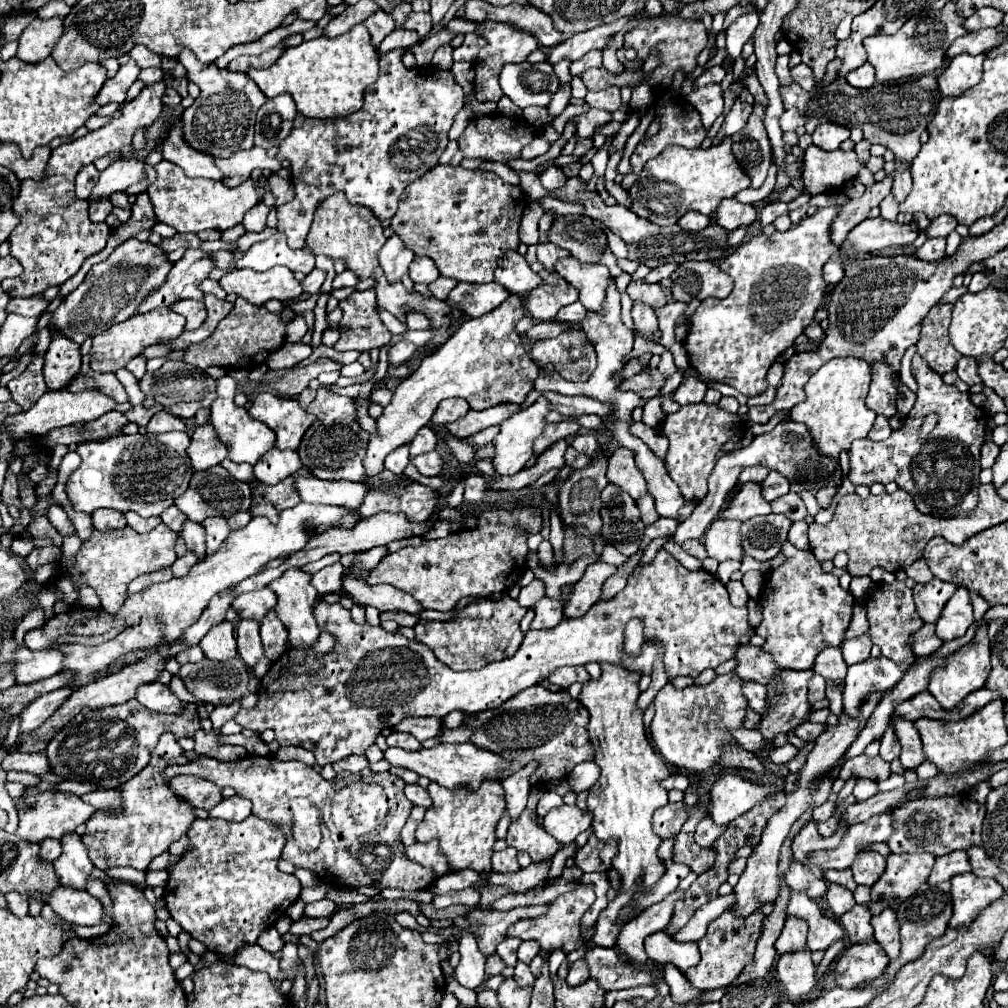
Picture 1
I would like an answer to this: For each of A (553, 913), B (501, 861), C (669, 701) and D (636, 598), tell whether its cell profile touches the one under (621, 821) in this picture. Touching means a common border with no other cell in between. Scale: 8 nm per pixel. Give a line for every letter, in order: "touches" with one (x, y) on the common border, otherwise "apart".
A: apart
B: apart
C: touches (655, 748)
D: touches (622, 666)

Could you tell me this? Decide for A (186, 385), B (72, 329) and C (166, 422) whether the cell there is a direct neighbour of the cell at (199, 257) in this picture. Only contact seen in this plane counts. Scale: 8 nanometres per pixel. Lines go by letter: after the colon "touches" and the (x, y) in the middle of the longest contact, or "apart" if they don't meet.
A: apart
B: touches (155, 290)
C: apart

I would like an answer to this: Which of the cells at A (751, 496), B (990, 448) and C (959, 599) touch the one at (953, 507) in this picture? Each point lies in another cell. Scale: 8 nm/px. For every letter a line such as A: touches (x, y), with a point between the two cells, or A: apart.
A: apart
B: touches (980, 454)
C: apart

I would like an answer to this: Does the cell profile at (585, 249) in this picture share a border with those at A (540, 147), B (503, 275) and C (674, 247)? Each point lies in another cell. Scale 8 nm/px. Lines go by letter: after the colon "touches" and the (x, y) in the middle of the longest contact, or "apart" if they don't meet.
A: apart
B: apart
C: touches (592, 218)

